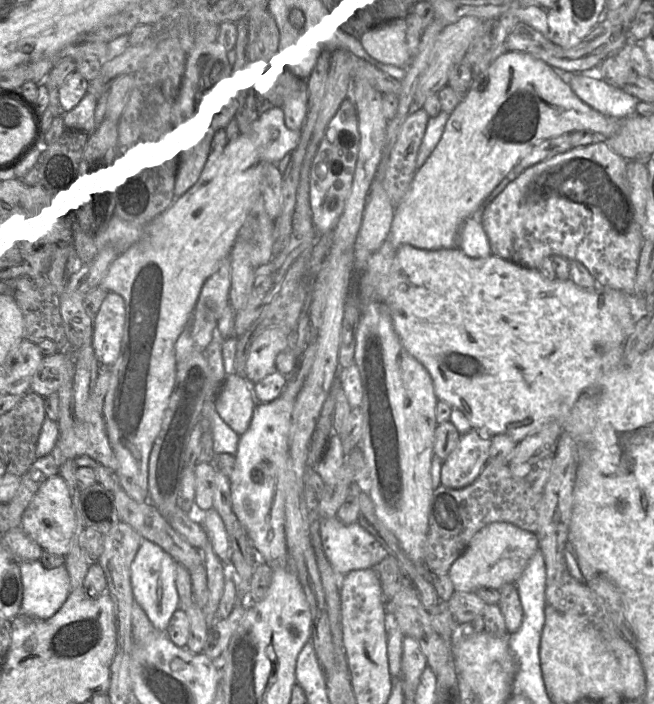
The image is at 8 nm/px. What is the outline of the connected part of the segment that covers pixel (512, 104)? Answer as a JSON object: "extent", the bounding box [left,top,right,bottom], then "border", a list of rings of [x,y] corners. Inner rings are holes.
{"extent":[388,50,621,250],"border":[[[508,50],[490,64],[484,74],[484,77],[473,78],[463,100],[449,115],[443,134],[437,146],[425,163],[417,170],[410,189],[404,199],[395,207],[388,241],[396,250],[405,244],[424,250],[457,248],[459,242],[459,232],[464,221],[479,208],[482,202],[495,189],[495,187],[507,177],[509,172],[518,163],[518,161],[534,146],[547,139],[551,139],[563,134],[570,134],[573,131],[588,130],[591,132],[596,132],[602,137],[609,138],[619,130],[621,118],[605,116],[591,108],[575,94],[568,84],[564,83],[560,79],[556,70],[557,69],[551,68],[545,62],[529,54]]]}

